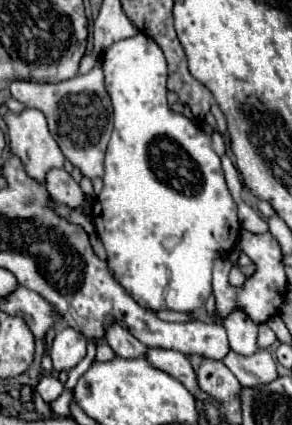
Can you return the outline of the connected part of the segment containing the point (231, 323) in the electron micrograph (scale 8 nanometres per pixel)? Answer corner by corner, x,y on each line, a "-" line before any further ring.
235,310
225,320
229,346
233,352
239,352
243,356
251,356
257,352
257,324
241,310

